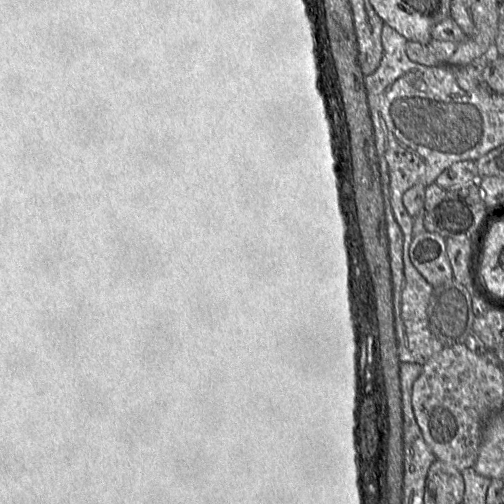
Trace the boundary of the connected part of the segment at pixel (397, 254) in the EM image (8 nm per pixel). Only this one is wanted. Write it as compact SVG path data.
M384 199L386 214L386 234L388 234L388 255L393 279L393 304L395 317L401 317L401 293L405 284L403 243L404 236L396 221L390 199Z

